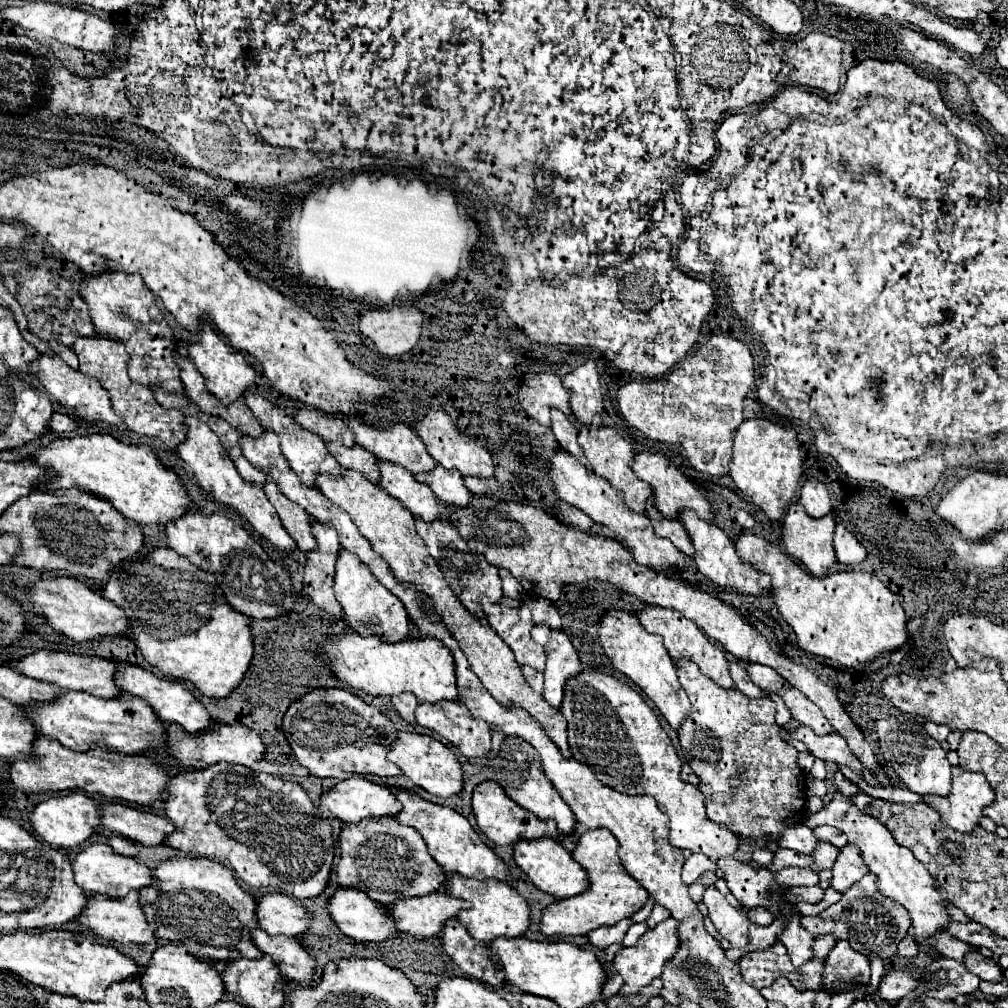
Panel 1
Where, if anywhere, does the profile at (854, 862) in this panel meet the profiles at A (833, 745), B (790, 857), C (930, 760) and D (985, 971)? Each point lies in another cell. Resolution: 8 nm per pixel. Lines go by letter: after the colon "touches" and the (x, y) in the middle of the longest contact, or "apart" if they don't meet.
A: apart
B: apart
C: apart
D: apart

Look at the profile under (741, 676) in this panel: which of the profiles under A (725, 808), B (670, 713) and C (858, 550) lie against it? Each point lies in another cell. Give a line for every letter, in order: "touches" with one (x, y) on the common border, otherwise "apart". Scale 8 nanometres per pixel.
A: touches (747, 695)
B: apart
C: apart

